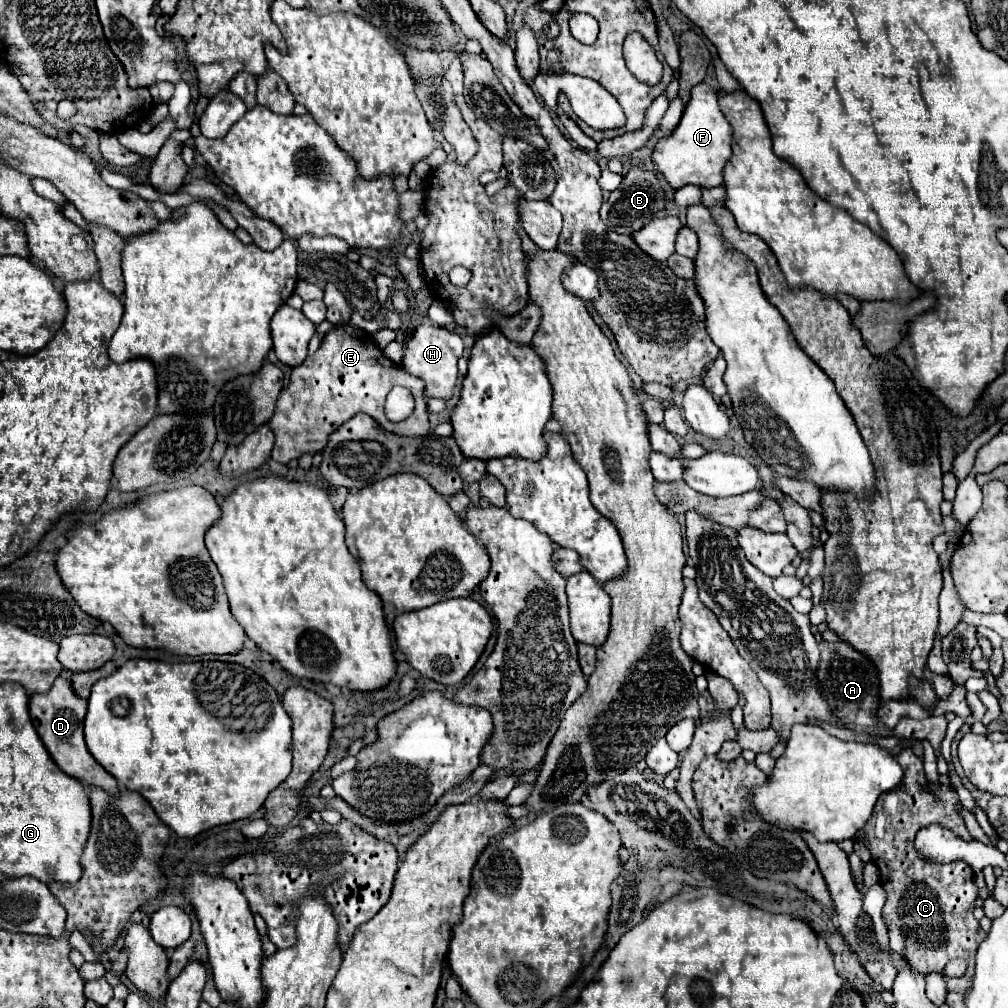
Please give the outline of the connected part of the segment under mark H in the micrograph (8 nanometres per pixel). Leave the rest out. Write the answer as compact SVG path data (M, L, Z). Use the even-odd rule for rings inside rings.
M420 324L406 346L404 370L408 370L414 376L420 376L426 382L428 392L436 392L434 396L448 400L452 398L452 390L456 384L456 376L458 376L456 362L460 356L462 356L462 338L458 334L432 324Z

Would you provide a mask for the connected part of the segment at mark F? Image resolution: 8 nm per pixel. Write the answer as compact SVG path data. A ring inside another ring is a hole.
M700 82L690 92L690 102L684 108L680 124L674 128L672 134L658 140L652 152L652 162L666 178L668 186L674 190L688 184L694 184L698 188L714 188L722 184L722 168L732 154L730 142L732 128L720 112L718 96L708 84Z

